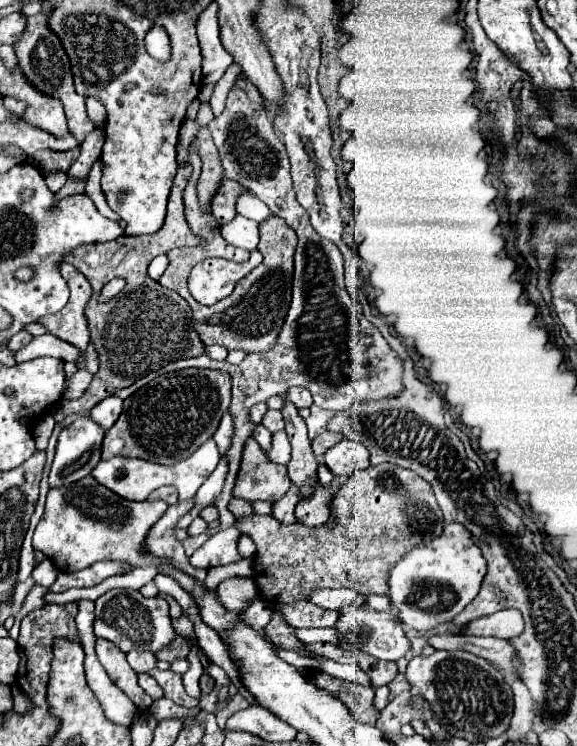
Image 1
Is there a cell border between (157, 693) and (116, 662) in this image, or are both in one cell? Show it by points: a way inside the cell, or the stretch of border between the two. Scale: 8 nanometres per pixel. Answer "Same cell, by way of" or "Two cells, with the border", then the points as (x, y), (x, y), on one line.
Two cells, with the border (138, 674), (138, 682), (139, 685), (142, 687), (142, 690), (147, 695), (149, 695), (151, 699), (154, 700)

